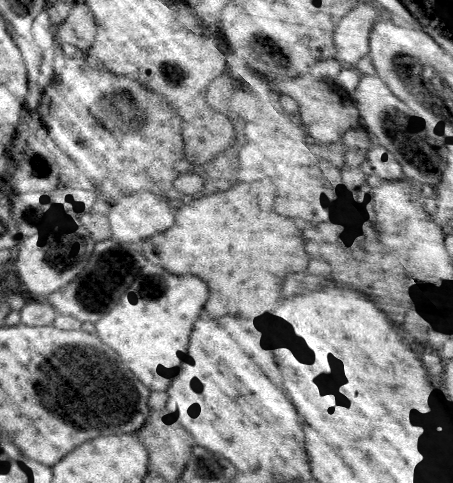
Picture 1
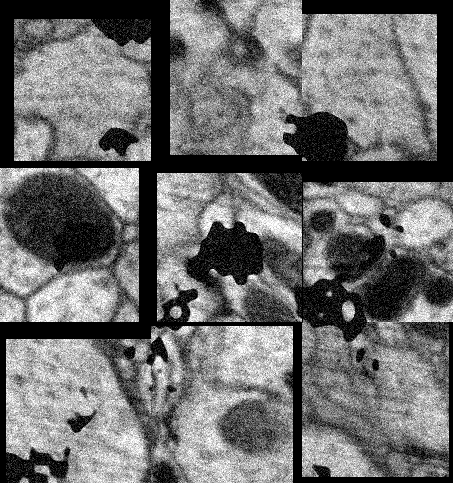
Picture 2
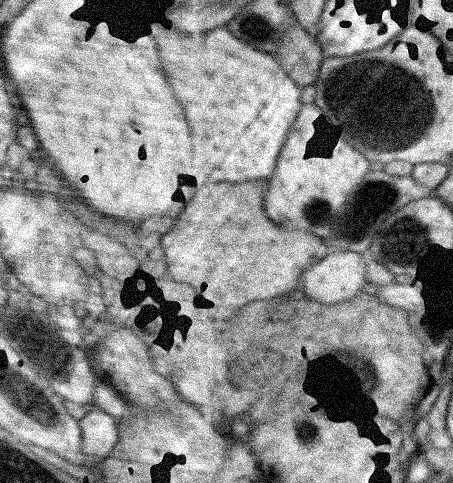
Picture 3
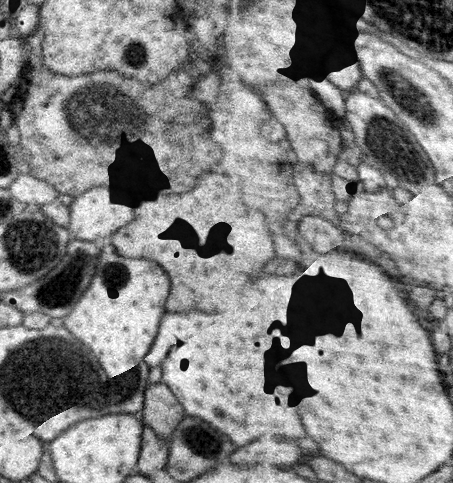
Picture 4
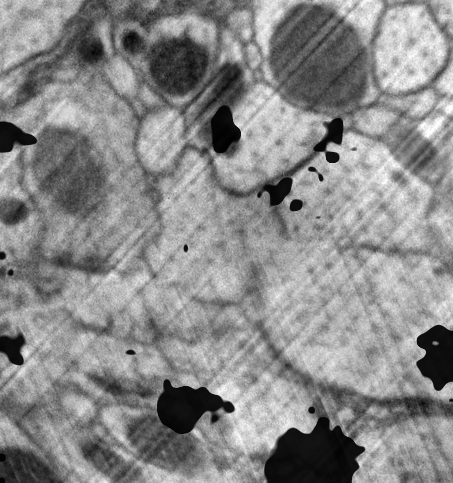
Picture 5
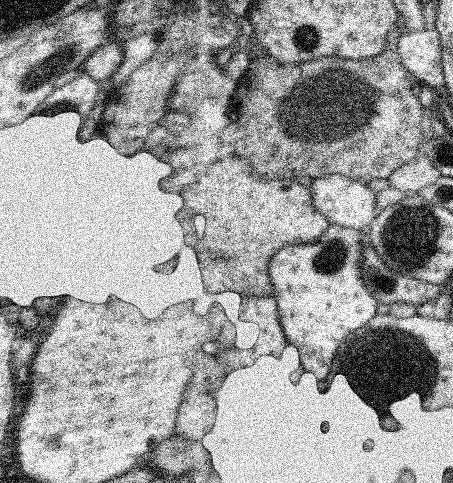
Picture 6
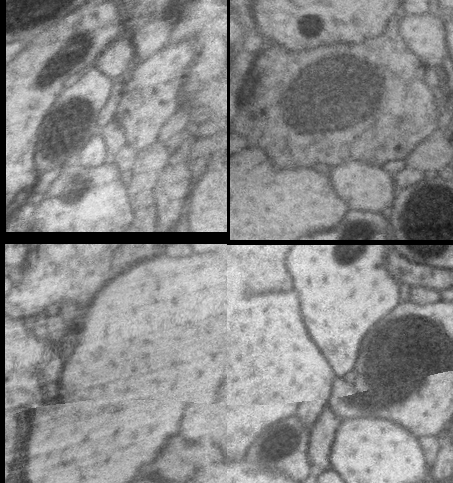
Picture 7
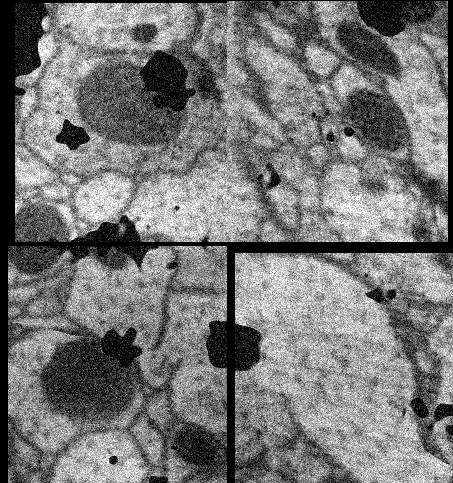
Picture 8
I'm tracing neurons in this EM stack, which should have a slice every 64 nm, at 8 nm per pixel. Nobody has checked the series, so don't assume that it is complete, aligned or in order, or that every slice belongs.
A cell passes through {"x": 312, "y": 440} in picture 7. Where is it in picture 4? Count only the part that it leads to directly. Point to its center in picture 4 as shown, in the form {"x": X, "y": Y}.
{"x": 154, "y": 455}

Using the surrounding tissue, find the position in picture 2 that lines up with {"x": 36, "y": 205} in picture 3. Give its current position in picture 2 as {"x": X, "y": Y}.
{"x": 411, "y": 439}

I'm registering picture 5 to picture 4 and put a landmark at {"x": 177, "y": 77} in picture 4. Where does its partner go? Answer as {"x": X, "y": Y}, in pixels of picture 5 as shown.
{"x": 47, "y": 248}

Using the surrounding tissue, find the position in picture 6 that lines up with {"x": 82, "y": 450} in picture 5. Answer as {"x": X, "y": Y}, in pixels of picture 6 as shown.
{"x": 55, "y": 55}

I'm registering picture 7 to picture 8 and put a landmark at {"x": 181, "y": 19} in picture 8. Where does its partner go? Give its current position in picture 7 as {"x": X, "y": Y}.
{"x": 273, "y": 13}

